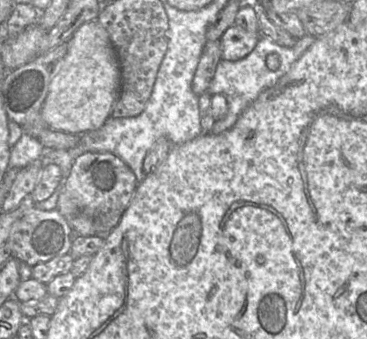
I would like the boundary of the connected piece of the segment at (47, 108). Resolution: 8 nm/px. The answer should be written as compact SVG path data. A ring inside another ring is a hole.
M96 20L82 24L68 39L67 52L54 74L47 96L41 108L41 117L50 129L82 134L97 130L110 117L112 108L117 101L121 89L121 69L117 53L107 30Z

